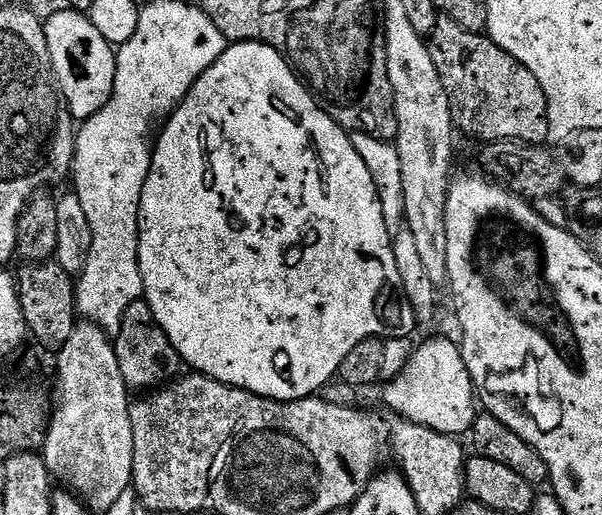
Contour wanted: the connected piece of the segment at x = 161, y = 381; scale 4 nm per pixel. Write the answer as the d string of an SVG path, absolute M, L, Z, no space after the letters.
M142 298L135 300L133 306L125 310L119 327L114 333L113 343L121 378L124 379L128 389L155 390L174 381L180 375L181 361L177 350L171 345L169 338L161 330L161 326L157 326L153 318L153 310Z

